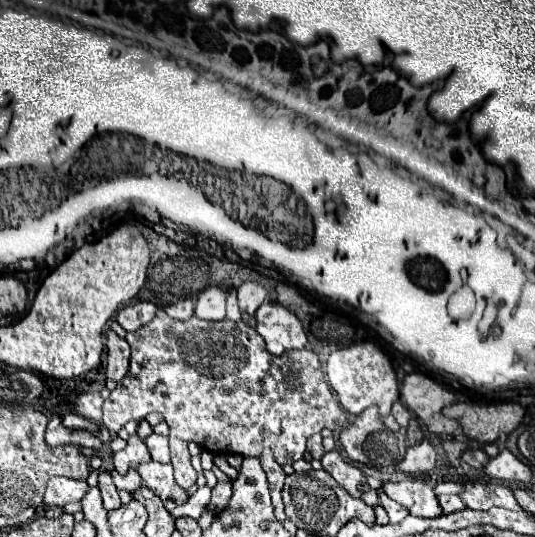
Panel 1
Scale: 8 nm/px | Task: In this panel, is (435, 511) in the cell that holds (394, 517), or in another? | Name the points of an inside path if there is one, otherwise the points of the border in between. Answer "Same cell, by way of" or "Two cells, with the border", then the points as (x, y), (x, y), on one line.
Two cells, with the border (381, 491), (386, 493), (393, 501), (399, 503), (399, 505), (402, 505), (410, 514)

